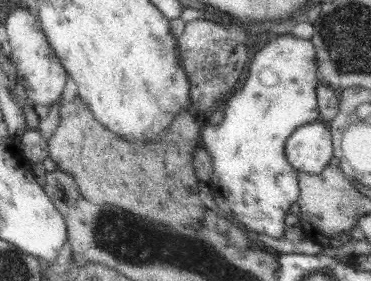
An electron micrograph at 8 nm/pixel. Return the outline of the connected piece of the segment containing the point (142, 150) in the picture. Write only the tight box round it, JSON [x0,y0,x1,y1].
[47,95,207,229]

